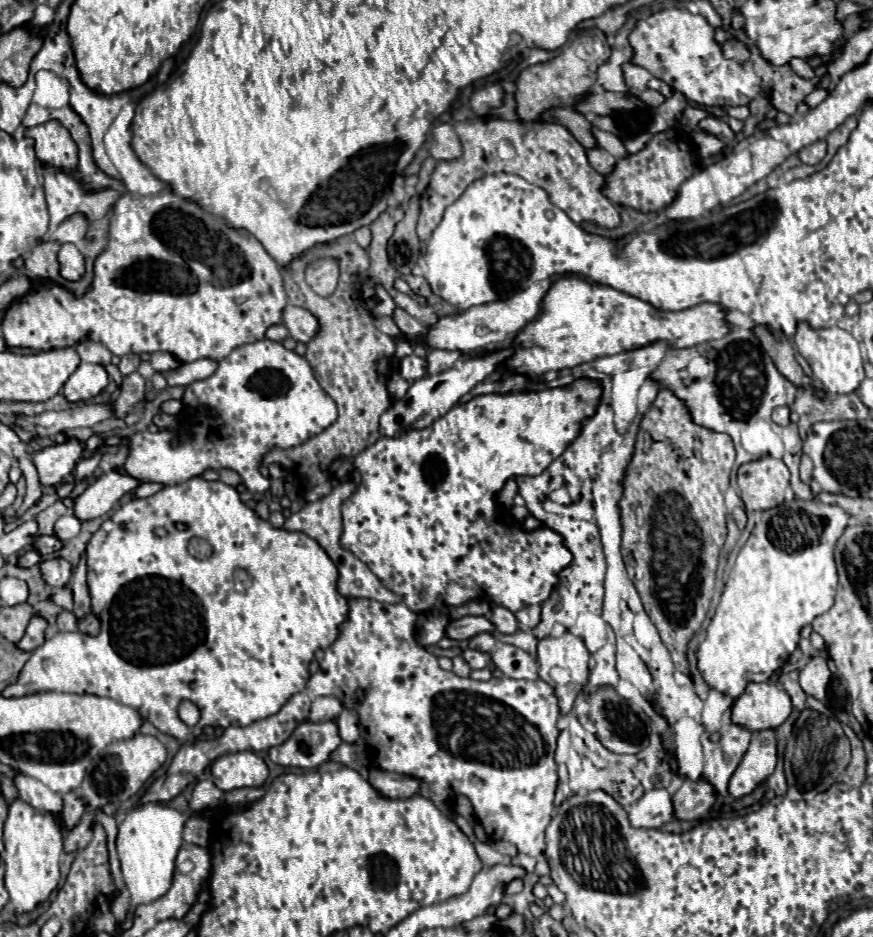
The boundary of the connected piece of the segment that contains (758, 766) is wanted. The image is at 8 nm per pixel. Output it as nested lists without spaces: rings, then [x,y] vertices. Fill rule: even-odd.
[[[772,729],[754,731],[750,747],[730,779],[730,795],[744,797],[766,781],[776,767],[776,735]]]

